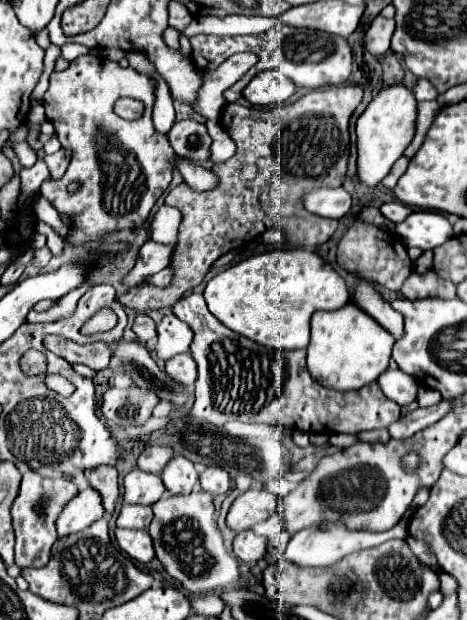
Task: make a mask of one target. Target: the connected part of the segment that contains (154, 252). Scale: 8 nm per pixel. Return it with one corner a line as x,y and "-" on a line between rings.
147,240
140,248
138,258
133,270
123,278
125,288
135,288
143,284
149,276
161,272
171,264
173,246
157,244
152,240

